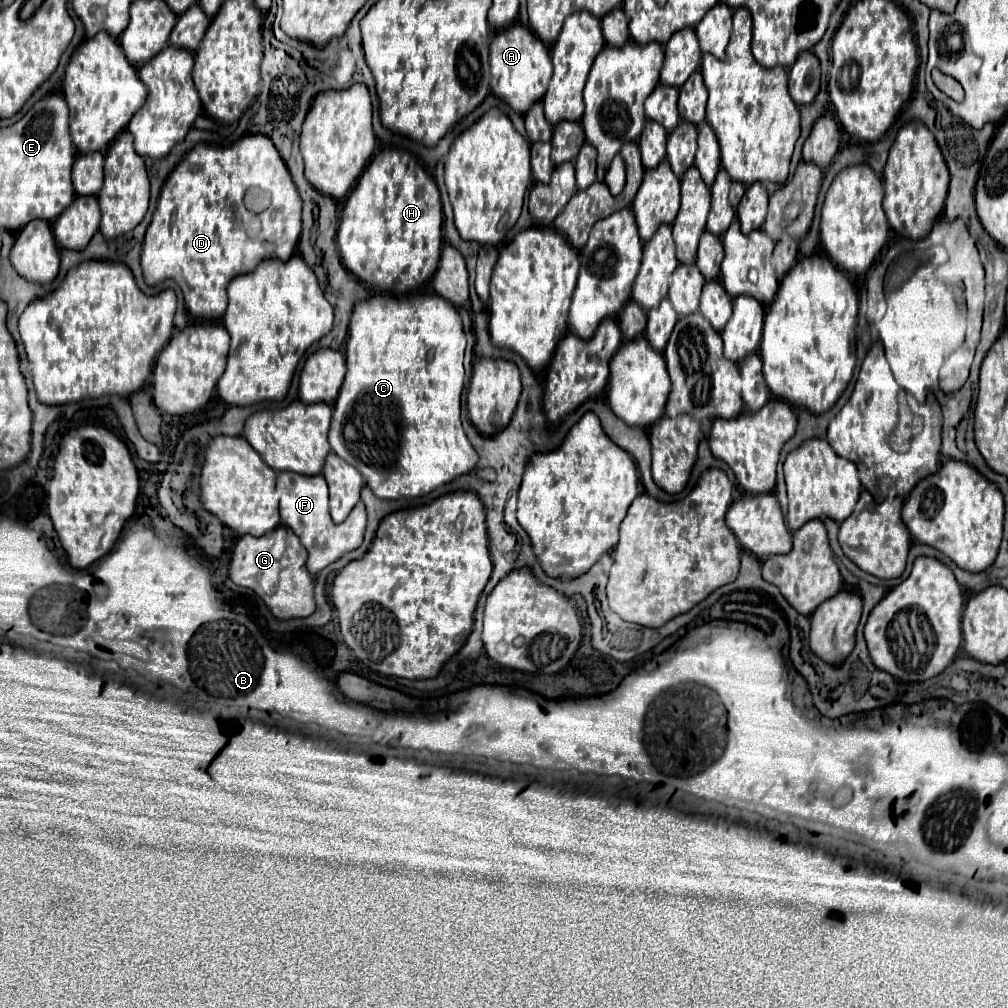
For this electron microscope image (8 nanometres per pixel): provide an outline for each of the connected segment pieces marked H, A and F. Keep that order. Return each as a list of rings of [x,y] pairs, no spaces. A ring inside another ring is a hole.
[[[383,149],[379,155],[373,157],[373,161],[369,163],[369,167],[363,171],[363,175],[359,177],[355,189],[351,191],[351,195],[349,195],[349,199],[345,203],[343,217],[339,221],[339,231],[337,231],[337,247],[339,247],[339,253],[341,253],[343,265],[349,267],[349,271],[355,273],[361,281],[365,281],[365,283],[369,283],[373,287],[379,287],[379,289],[383,289],[387,293],[405,293],[405,291],[415,289],[423,281],[427,281],[437,271],[439,255],[441,255],[441,245],[443,245],[441,229],[443,229],[443,207],[441,207],[441,197],[439,197],[439,189],[437,189],[435,179],[421,167],[419,161],[417,161],[417,167],[415,167],[413,165],[413,157],[409,157],[407,151],[401,151],[401,149]]]
[[[517,23],[505,31],[495,33],[489,45],[489,61],[493,77],[491,79],[493,95],[509,103],[517,113],[527,113],[535,101],[543,99],[553,67],[549,59],[549,49],[545,47],[545,43],[541,43],[541,39],[533,35],[533,31]]]
[[[277,473],[277,491],[281,493],[281,501],[279,501],[281,523],[291,527],[299,535],[303,547],[307,549],[307,569],[313,575],[325,569],[335,559],[339,559],[343,553],[361,545],[365,525],[367,525],[367,511],[365,511],[363,501],[359,501],[353,507],[353,511],[343,523],[333,523],[327,511],[327,487],[325,487],[323,475],[305,479],[303,475],[289,475],[289,473],[279,475]]]

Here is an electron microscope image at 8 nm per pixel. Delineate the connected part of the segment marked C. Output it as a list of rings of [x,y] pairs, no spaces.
[[[373,295],[351,311],[351,323],[349,323],[349,335],[345,345],[345,357],[347,357],[347,375],[341,385],[339,397],[335,401],[337,409],[333,407],[333,419],[329,427],[329,445],[335,455],[345,459],[349,465],[353,465],[365,479],[365,483],[371,487],[371,491],[381,499],[399,499],[399,497],[421,497],[431,493],[433,489],[453,481],[455,477],[469,473],[475,469],[479,455],[469,443],[463,425],[461,425],[461,391],[463,391],[463,349],[465,349],[465,333],[463,323],[457,313],[457,309],[445,301],[439,299],[439,295],[405,295],[405,297],[393,297],[393,295]]]

